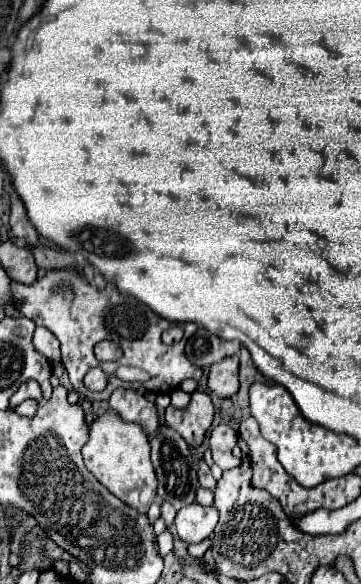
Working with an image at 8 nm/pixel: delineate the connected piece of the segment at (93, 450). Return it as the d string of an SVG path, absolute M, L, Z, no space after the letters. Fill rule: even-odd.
M109 411L97 417L89 427L89 441L83 447L83 461L87 469L121 501L147 513L149 503L157 493L157 477L149 461L149 439L141 425L123 421L117 413Z

